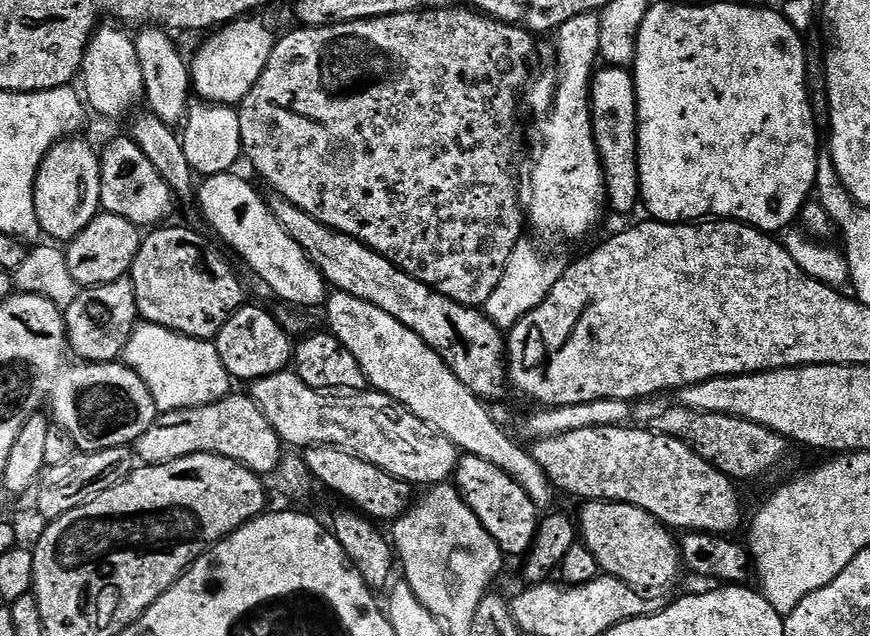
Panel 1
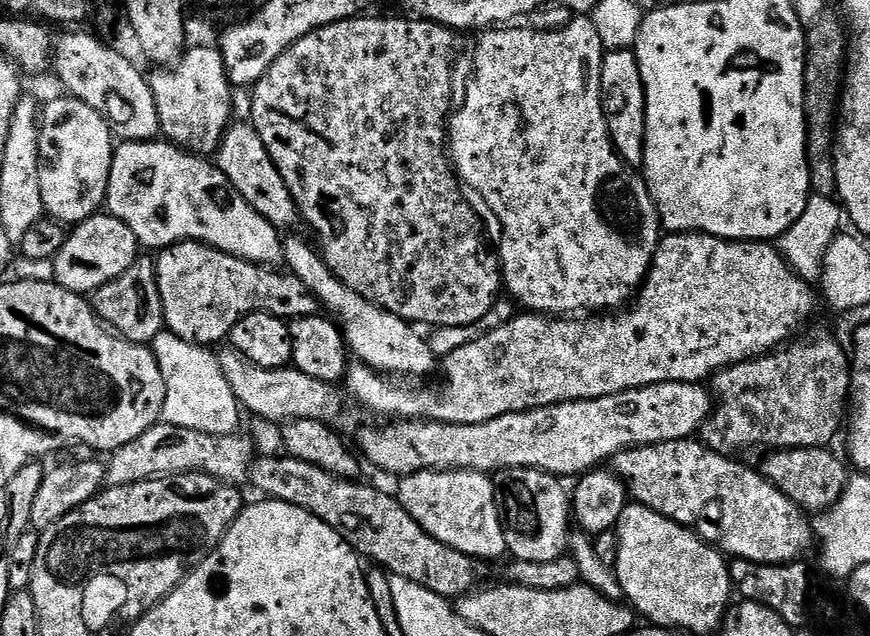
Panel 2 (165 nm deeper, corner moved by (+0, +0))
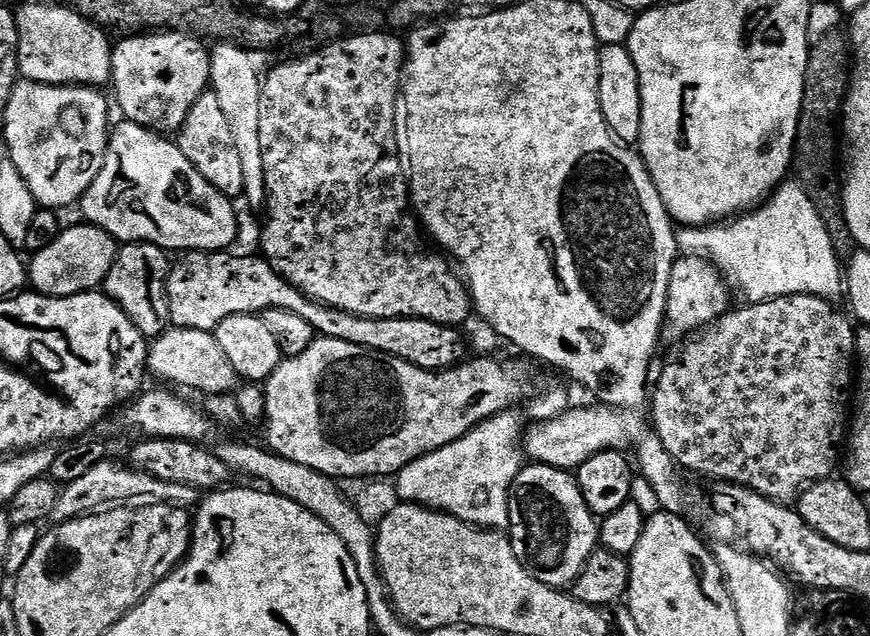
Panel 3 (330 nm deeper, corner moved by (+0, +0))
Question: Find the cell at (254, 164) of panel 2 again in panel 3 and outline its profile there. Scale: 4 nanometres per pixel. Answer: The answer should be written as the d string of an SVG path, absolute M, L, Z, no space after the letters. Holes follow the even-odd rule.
M211 90L200 95L198 102L186 114L186 122L180 127L178 143L182 154L190 158L190 166L210 182L223 196L240 198L244 195L241 157L234 146L233 135L230 134L229 123L221 111L217 95Z

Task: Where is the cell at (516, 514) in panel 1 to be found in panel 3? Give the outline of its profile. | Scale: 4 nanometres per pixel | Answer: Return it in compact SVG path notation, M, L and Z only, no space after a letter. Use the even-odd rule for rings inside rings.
M535 462L521 467L508 492L506 532L518 562L538 582L561 590L575 582L600 538L597 517L583 498L577 477L563 468Z

